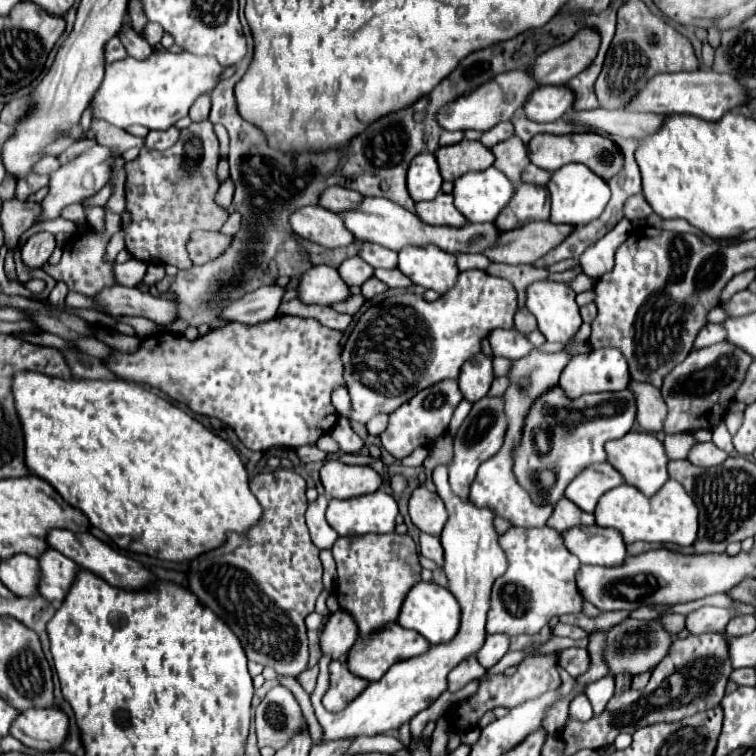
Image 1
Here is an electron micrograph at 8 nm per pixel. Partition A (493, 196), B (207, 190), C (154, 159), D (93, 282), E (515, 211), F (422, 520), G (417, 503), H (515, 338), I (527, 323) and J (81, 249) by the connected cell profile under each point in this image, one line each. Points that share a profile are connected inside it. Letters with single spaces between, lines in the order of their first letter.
A
B C
D J
E
F G
H
I

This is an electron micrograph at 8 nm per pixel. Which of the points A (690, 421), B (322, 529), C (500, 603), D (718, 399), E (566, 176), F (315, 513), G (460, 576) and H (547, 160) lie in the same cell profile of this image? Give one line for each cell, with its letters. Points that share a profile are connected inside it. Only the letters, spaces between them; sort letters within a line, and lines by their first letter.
A D
B F
C
E
G
H

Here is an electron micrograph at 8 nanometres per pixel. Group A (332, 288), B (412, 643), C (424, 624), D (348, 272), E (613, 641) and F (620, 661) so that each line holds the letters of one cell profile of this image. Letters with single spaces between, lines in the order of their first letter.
A
B
C
D
E F

